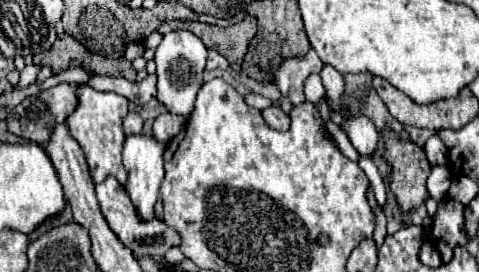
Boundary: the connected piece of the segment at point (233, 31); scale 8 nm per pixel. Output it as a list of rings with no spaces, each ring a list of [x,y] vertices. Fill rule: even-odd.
[[[245,17],[243,21],[229,25],[225,29],[215,27],[215,25],[207,25],[207,23],[191,23],[191,21],[167,21],[163,23],[157,31],[159,33],[169,33],[175,29],[187,29],[193,35],[197,35],[207,49],[215,49],[217,53],[221,53],[229,65],[239,71],[243,57],[247,53],[249,41],[255,37],[257,33],[257,19],[255,17]]]

